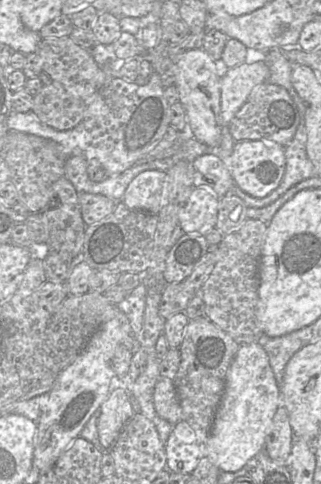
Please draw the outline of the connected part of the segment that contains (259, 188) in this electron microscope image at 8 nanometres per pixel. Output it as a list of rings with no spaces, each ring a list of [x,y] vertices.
[[[263,140],[237,141],[229,157],[235,185],[257,198],[267,196],[278,187],[285,167],[284,148]]]

